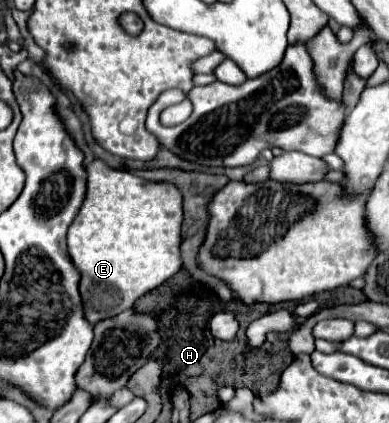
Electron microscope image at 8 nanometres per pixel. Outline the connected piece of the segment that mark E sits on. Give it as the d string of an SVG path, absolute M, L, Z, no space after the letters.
M94 160L86 166L88 170L88 192L80 216L68 230L68 252L76 268L82 272L80 294L84 300L84 312L88 322L96 324L104 318L112 318L134 302L172 278L182 268L180 242L182 242L182 192L172 182L144 180L128 170L110 168L104 160Z

